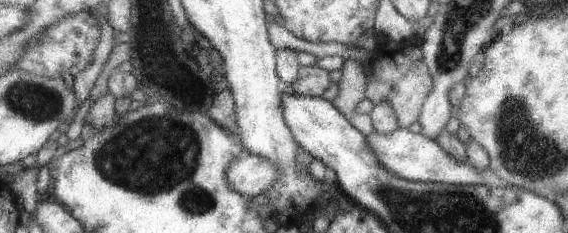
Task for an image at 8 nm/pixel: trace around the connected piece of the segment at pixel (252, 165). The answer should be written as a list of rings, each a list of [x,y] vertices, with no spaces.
[[[259,155],[233,157],[225,167],[225,183],[239,195],[255,197],[275,181],[275,167]]]

